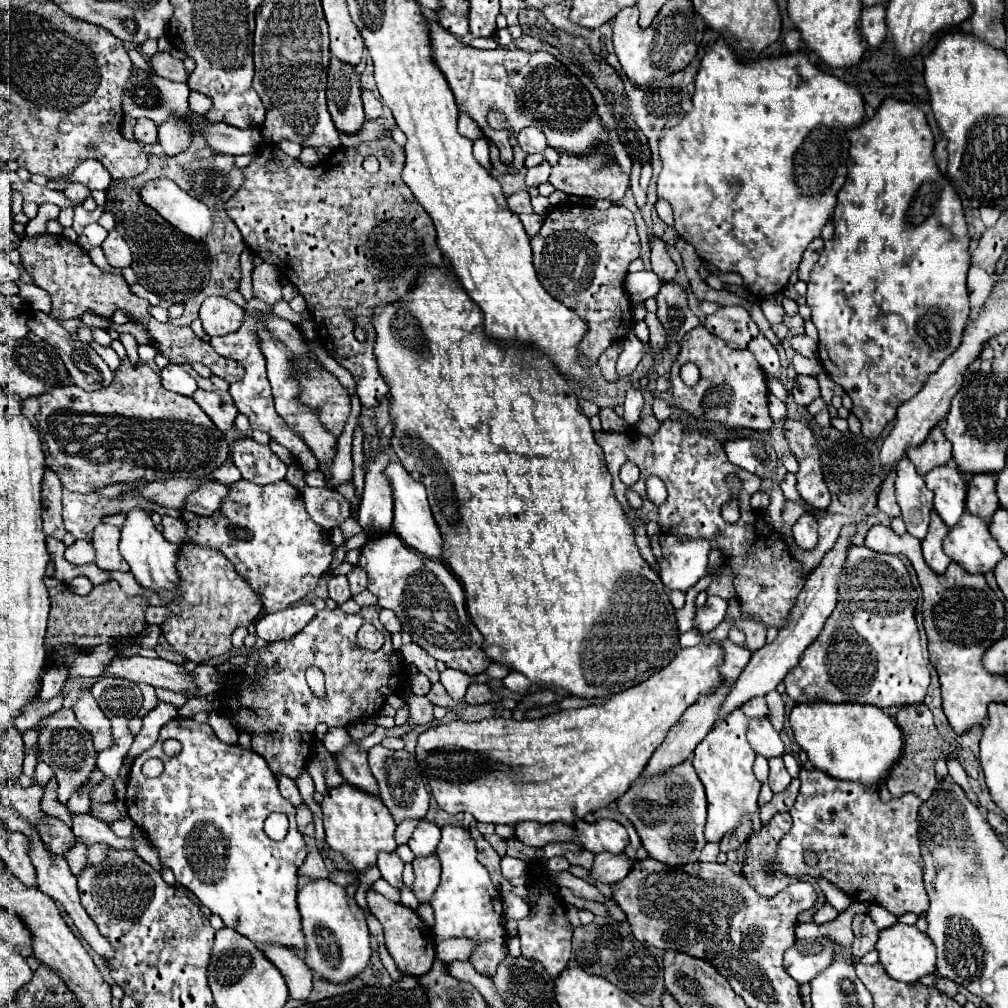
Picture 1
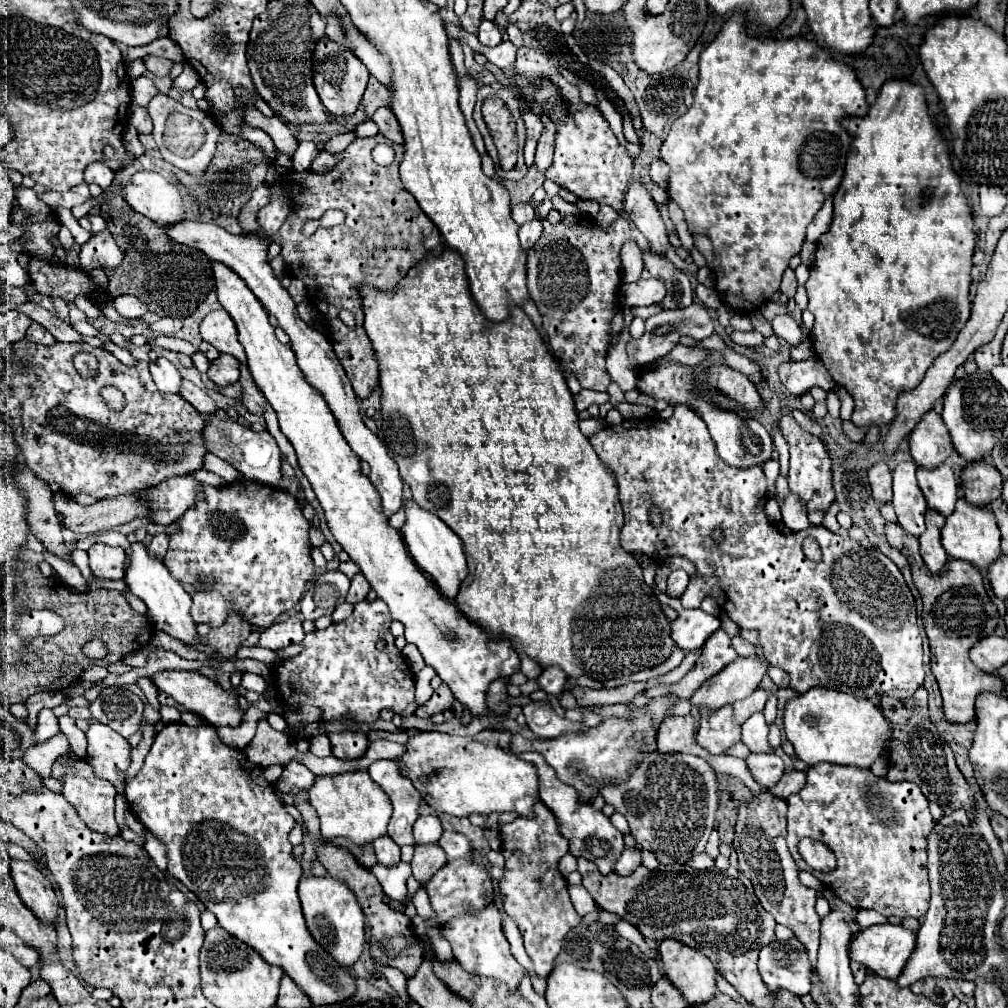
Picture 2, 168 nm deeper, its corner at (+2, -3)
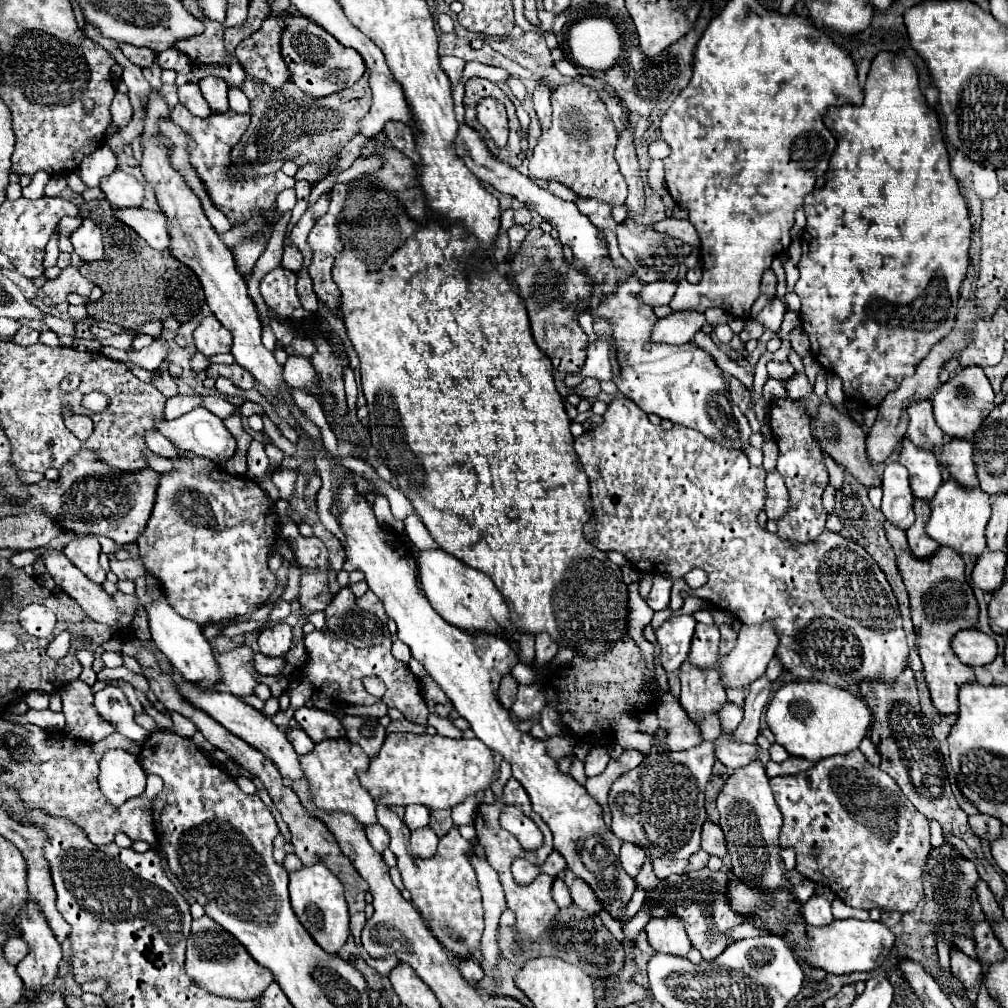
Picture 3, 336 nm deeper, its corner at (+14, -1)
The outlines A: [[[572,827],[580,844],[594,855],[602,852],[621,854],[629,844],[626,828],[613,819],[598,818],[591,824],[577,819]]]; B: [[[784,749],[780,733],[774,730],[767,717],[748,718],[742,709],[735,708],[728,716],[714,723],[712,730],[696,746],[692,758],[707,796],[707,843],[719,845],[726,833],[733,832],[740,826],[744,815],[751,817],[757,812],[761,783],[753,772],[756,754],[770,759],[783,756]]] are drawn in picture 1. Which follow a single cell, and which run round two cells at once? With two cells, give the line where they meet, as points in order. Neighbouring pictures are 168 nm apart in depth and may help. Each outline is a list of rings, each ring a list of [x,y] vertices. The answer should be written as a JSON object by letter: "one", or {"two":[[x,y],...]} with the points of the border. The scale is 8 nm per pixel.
{"A":"one","B":{"two":[[751,718],[747,724],[745,736],[755,754]]}}

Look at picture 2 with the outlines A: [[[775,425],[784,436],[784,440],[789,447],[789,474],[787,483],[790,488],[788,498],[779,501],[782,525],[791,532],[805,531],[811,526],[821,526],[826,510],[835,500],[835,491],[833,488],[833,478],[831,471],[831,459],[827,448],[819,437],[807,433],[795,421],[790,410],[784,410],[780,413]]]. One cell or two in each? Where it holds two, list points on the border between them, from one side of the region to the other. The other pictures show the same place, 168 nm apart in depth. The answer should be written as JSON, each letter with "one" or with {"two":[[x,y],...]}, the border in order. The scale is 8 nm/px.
{"A":{"two":[[791,492],[801,500],[811,525]]}}

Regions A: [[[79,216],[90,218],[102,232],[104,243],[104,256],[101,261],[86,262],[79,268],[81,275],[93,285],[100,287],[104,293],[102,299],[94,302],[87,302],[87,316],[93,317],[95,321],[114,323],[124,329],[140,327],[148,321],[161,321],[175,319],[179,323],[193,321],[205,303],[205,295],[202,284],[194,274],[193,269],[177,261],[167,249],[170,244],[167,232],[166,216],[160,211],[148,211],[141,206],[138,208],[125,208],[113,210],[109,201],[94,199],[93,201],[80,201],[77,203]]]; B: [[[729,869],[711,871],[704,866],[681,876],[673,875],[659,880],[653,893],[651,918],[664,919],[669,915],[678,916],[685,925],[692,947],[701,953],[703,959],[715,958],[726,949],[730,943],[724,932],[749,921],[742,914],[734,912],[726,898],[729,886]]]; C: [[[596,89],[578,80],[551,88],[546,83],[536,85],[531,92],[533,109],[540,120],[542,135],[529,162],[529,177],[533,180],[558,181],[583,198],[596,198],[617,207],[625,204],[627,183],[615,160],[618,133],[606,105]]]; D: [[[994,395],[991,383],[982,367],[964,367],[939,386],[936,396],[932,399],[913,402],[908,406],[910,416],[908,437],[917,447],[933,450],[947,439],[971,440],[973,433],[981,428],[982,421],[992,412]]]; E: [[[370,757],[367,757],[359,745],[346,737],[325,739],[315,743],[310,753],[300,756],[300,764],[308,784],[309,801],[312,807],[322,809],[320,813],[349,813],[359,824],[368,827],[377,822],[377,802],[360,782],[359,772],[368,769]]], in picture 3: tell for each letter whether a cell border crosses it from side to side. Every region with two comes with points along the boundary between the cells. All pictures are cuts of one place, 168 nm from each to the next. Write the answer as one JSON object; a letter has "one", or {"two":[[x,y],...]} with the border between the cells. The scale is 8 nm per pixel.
{"A":{"two":[[113,210],[112,214],[118,220],[129,226],[154,249],[166,249]]},"B":"one","C":{"two":[[553,88],[550,93],[550,123],[542,132]]},"D":{"two":[[931,399],[935,422],[947,438]]},"E":"one"}

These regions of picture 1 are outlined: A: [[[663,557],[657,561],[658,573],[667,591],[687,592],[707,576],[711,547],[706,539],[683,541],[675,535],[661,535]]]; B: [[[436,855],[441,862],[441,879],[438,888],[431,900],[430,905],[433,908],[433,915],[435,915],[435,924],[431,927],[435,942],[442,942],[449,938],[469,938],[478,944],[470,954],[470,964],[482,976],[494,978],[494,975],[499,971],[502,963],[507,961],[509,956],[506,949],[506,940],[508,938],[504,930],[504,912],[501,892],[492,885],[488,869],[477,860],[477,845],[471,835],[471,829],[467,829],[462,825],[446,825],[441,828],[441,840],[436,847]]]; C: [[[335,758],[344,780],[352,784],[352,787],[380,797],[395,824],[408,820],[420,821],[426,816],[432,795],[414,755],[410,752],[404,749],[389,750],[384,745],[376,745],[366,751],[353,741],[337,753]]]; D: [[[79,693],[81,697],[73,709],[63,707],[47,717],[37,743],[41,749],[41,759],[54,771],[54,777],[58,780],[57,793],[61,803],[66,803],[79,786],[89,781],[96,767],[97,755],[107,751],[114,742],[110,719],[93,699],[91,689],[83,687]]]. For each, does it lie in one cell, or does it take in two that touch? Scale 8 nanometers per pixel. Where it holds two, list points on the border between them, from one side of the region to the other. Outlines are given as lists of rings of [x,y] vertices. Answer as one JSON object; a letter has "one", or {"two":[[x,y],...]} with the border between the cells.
{"A":"one","B":"one","C":{"two":[[367,751],[367,761],[378,788],[378,795]]},"D":{"two":[[73,709],[75,718],[88,733],[91,738],[92,747],[98,753]]}}

